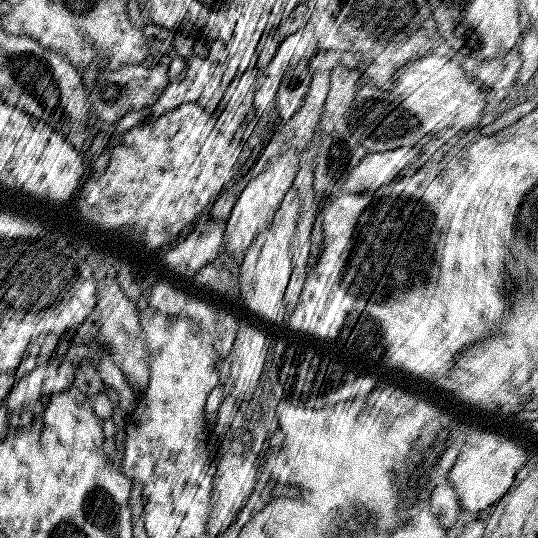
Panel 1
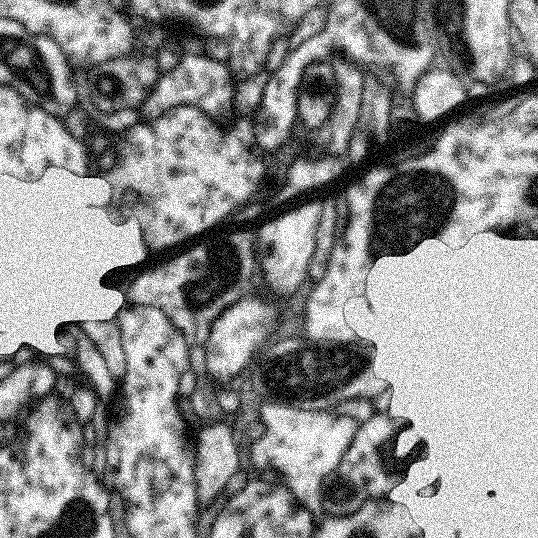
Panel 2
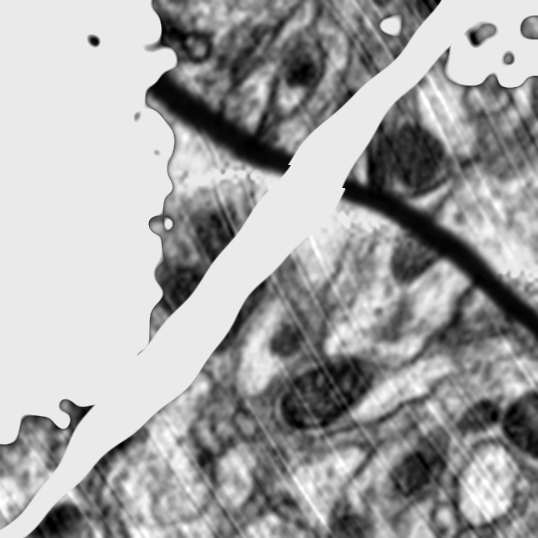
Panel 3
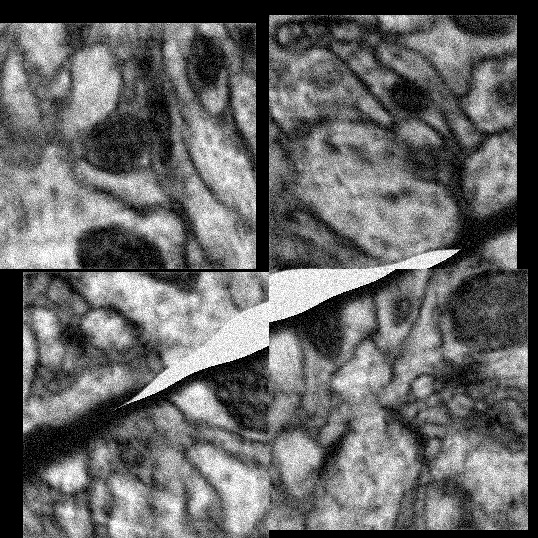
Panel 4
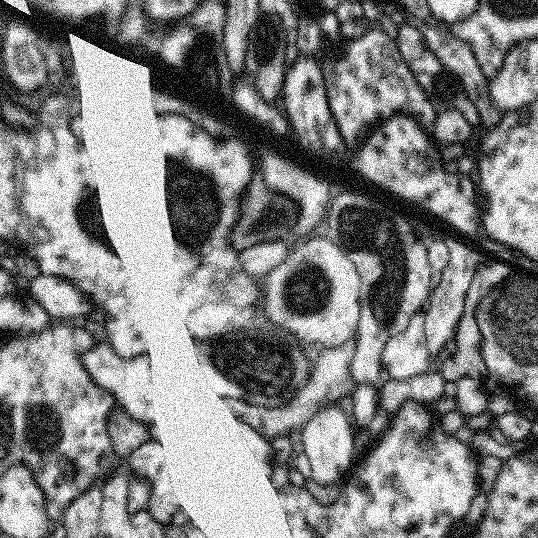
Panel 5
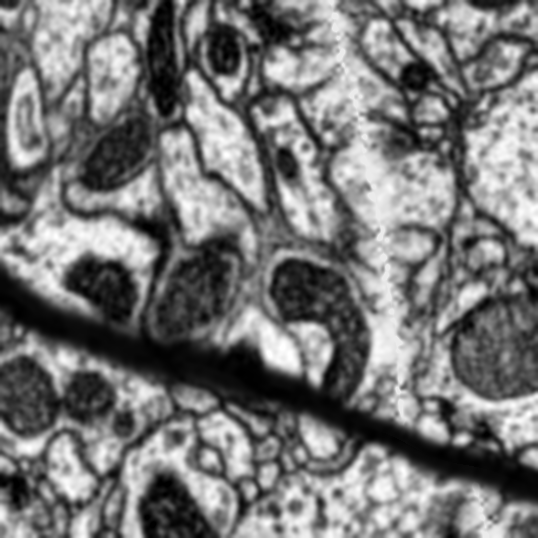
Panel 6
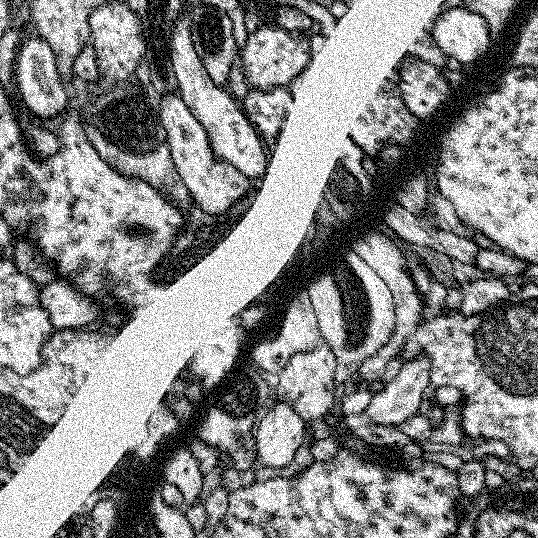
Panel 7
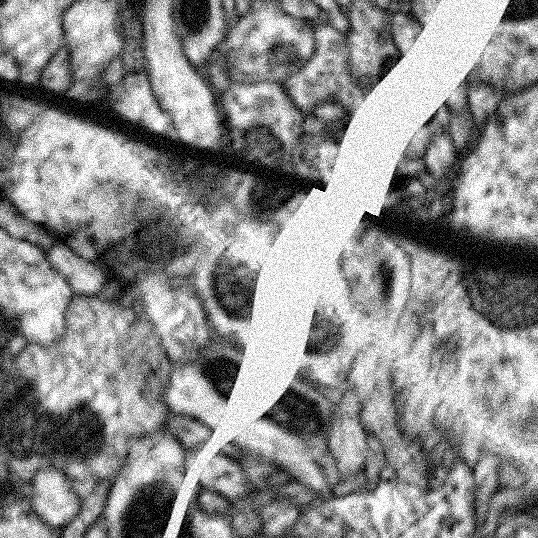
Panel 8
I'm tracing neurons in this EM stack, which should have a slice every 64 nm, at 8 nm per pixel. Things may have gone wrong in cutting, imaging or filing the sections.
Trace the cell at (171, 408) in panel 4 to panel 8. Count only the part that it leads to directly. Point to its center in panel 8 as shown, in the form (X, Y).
(194, 435)

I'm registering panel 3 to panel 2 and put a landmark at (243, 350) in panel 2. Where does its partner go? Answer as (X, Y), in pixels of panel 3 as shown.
(267, 375)

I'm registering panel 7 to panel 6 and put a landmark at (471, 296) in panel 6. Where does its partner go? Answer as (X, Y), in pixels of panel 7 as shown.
(486, 295)

